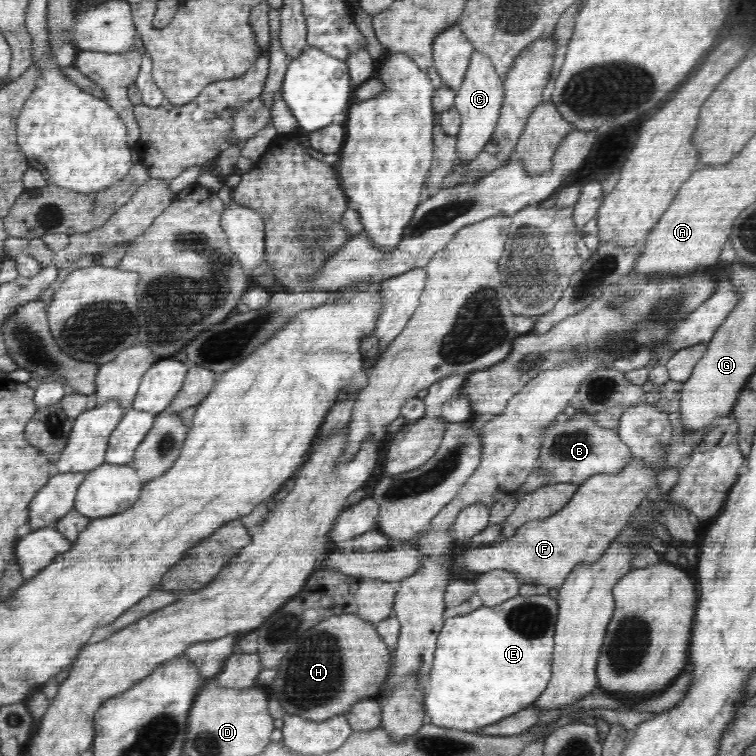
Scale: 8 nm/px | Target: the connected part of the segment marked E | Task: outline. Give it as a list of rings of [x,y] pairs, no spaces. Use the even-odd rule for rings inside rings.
[[[554,593],[549,595],[532,595],[532,596],[515,596],[510,600],[502,602],[498,606],[483,607],[474,610],[469,614],[456,616],[455,618],[446,619],[437,638],[437,645],[433,654],[432,668],[429,676],[424,682],[425,689],[425,714],[426,719],[430,720],[433,725],[442,729],[456,729],[461,732],[474,733],[476,729],[482,729],[488,725],[494,725],[507,716],[518,712],[520,709],[532,706],[540,695],[547,689],[551,679],[551,666],[553,661],[554,650],[554,633],[559,614],[559,604],[554,597]]]

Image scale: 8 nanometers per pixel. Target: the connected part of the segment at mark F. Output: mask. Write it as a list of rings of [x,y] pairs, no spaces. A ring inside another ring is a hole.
[[[635,459],[622,473],[596,474],[579,486],[575,497],[563,510],[544,520],[528,521],[510,538],[497,543],[456,552],[454,562],[460,570],[490,572],[502,569],[512,573],[520,584],[545,584],[555,592],[580,564],[594,564],[628,526],[630,517],[646,496],[657,491],[658,475],[648,463]]]

